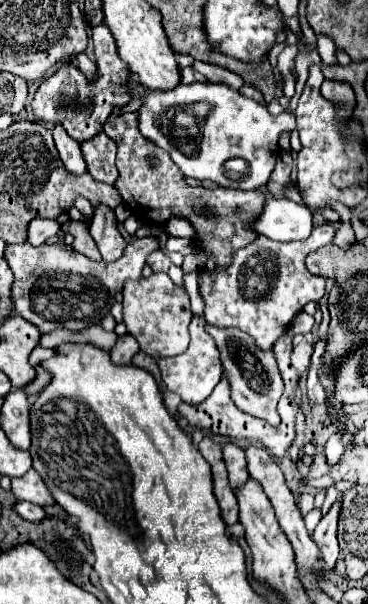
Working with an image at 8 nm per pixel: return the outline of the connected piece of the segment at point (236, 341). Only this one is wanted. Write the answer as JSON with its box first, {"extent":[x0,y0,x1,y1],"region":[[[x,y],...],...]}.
{"extent":[206,326,284,424],"region":[[[206,326],[208,332],[214,336],[216,340],[216,346],[220,346],[220,352],[222,352],[222,364],[224,364],[224,376],[230,380],[230,386],[232,386],[232,400],[234,404],[256,416],[256,418],[262,418],[266,420],[268,424],[280,424],[280,414],[276,410],[276,404],[282,396],[282,390],[284,390],[284,382],[282,382],[282,376],[278,372],[278,366],[276,366],[276,358],[272,352],[262,352],[254,340],[244,334],[242,330],[236,330],[236,328],[212,328],[212,326]]]}

